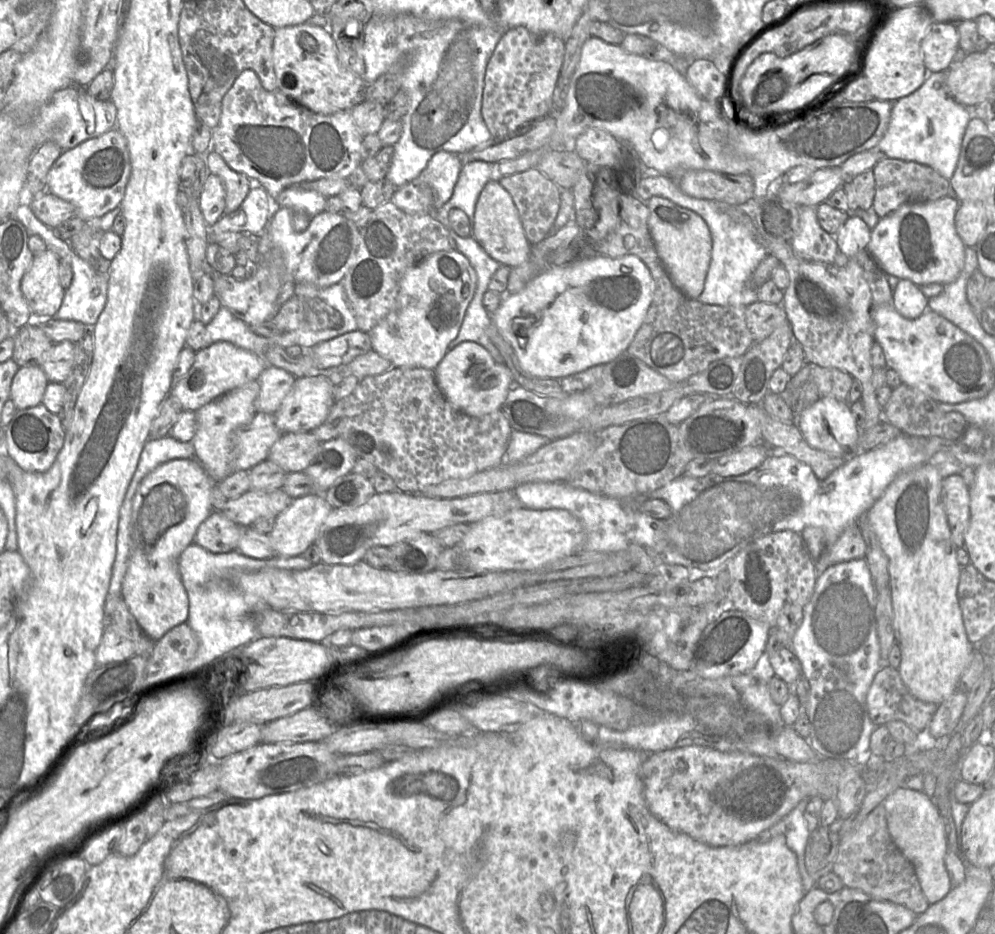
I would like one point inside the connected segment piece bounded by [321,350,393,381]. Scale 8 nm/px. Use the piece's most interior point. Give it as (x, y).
(371, 363)

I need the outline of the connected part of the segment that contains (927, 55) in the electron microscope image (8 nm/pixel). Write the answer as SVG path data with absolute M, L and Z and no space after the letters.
M933 22L921 41L925 68L929 72L948 70L959 48L957 26L950 22Z

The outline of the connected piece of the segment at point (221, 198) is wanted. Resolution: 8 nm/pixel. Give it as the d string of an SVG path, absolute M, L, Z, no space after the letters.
M209 174L198 198L201 213L208 227L224 214L225 199L226 192L222 181L218 176Z

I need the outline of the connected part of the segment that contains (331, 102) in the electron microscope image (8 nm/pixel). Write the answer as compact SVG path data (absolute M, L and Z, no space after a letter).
M305 22L275 28L272 56L277 91L315 113L328 115L350 111L363 101L367 84L342 66L326 27Z

